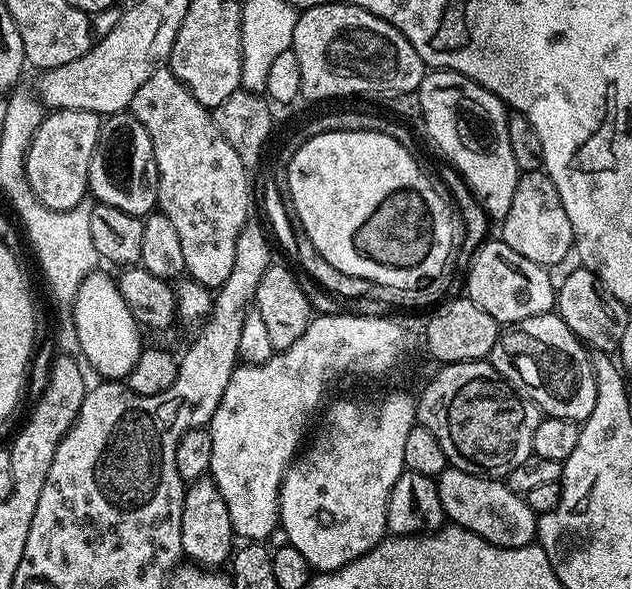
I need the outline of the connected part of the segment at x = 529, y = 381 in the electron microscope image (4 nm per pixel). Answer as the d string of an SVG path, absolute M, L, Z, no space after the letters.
M557 312L532 316L503 329L488 361L526 401L538 405L543 415L581 424L596 404L591 355Z

